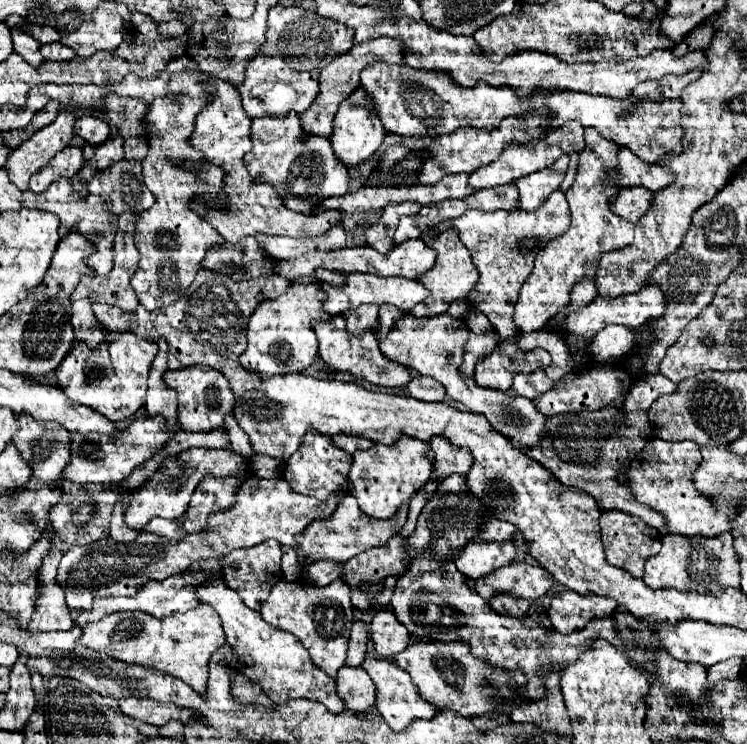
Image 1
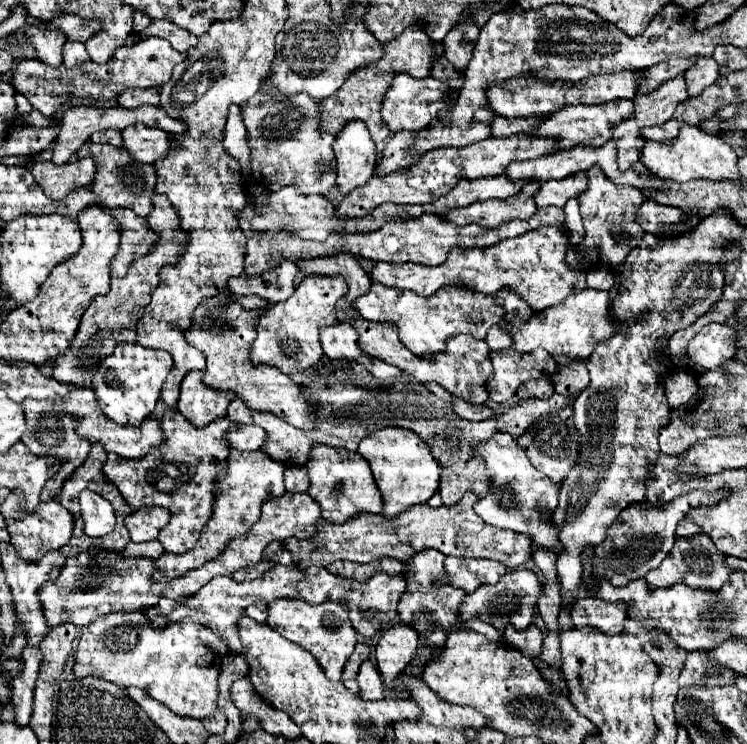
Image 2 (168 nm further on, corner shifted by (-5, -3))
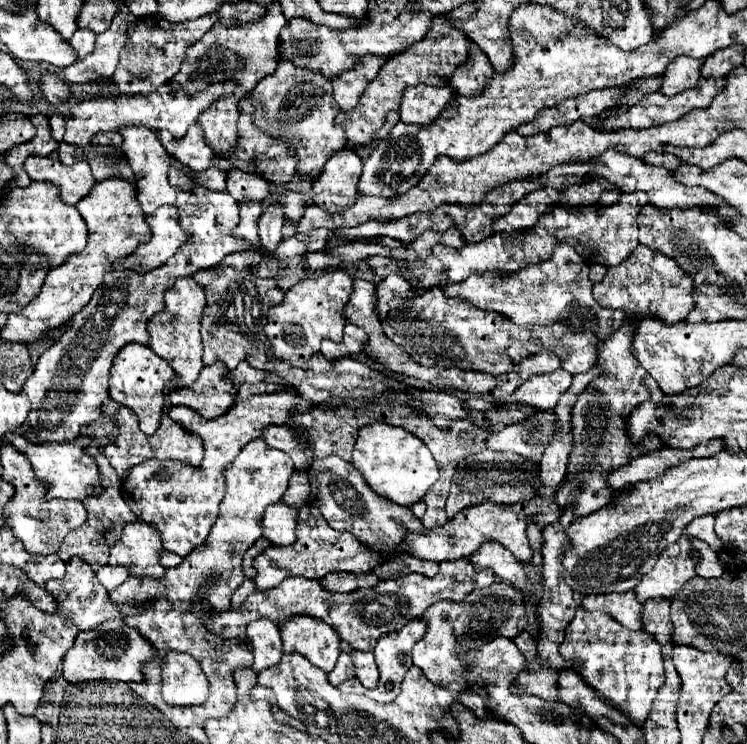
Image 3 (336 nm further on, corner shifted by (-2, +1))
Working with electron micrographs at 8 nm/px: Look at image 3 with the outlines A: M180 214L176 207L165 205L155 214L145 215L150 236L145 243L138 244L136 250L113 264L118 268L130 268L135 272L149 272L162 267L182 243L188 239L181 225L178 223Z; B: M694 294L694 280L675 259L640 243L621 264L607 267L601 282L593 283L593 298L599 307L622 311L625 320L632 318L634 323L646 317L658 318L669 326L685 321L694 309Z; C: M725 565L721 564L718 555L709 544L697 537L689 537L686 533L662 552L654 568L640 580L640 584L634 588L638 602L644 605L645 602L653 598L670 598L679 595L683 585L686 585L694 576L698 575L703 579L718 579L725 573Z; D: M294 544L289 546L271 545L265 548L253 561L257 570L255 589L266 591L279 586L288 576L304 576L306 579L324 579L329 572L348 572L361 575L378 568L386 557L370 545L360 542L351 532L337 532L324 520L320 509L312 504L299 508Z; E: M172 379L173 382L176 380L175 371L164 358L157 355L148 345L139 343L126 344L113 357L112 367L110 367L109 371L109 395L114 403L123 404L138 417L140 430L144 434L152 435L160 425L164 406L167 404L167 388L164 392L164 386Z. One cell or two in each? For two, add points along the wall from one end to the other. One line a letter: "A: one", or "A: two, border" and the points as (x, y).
A: one
B: one
C: two, border (691, 537), (690, 546), (699, 559), (695, 566), (697, 574)
D: one
E: one

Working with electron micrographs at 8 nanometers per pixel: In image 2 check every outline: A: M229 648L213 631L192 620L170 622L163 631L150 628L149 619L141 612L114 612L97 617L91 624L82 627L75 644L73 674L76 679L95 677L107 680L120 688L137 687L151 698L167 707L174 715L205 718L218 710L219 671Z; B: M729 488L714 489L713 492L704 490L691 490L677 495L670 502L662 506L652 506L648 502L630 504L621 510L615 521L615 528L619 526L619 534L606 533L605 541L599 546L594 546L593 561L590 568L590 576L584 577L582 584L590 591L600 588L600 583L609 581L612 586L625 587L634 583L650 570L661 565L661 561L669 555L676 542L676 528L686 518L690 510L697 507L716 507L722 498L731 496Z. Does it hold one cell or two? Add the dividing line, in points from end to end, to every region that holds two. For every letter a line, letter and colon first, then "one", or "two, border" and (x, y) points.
A: one
B: one

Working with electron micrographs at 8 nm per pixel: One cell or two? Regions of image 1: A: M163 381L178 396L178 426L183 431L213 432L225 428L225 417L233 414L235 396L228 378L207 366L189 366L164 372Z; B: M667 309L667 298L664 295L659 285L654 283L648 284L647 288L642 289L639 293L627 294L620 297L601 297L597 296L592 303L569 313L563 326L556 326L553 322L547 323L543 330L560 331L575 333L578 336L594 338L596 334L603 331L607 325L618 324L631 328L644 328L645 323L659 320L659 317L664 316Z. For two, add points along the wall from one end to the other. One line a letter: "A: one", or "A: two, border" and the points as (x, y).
A: one
B: one

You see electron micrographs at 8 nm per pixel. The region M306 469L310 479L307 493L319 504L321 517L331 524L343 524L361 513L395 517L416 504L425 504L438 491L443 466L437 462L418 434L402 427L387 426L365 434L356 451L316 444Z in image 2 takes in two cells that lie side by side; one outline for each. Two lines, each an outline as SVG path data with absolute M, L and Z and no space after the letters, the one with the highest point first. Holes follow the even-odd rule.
M387 426L365 434L356 450L369 463L382 496L382 516L395 517L416 504L425 504L438 491L443 466L437 462L418 434L402 427Z
M316 444L306 469L310 479L307 493L319 504L321 517L331 524L343 524L361 513L382 515L382 496L369 463L361 454L346 448Z

